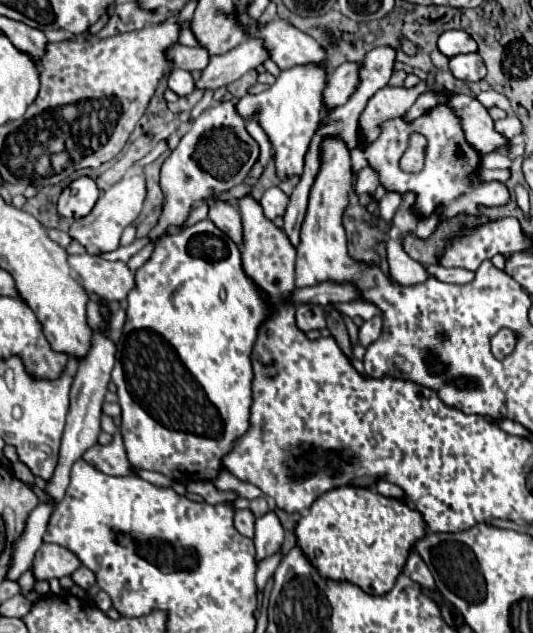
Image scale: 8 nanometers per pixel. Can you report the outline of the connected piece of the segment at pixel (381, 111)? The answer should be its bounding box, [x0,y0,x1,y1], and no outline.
[352,80,426,172]

